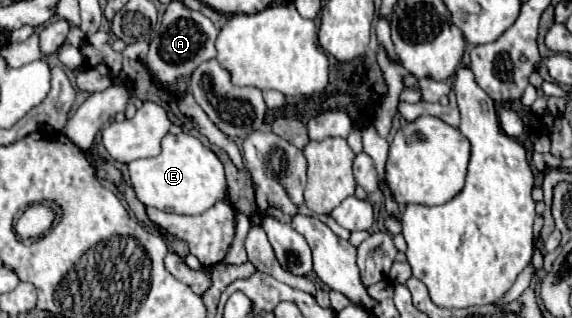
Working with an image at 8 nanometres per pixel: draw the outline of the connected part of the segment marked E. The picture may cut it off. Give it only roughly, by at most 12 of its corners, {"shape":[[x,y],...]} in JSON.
{"shape":[[166,134],[128,164],[144,206],[196,216],[226,198],[218,156]]}

